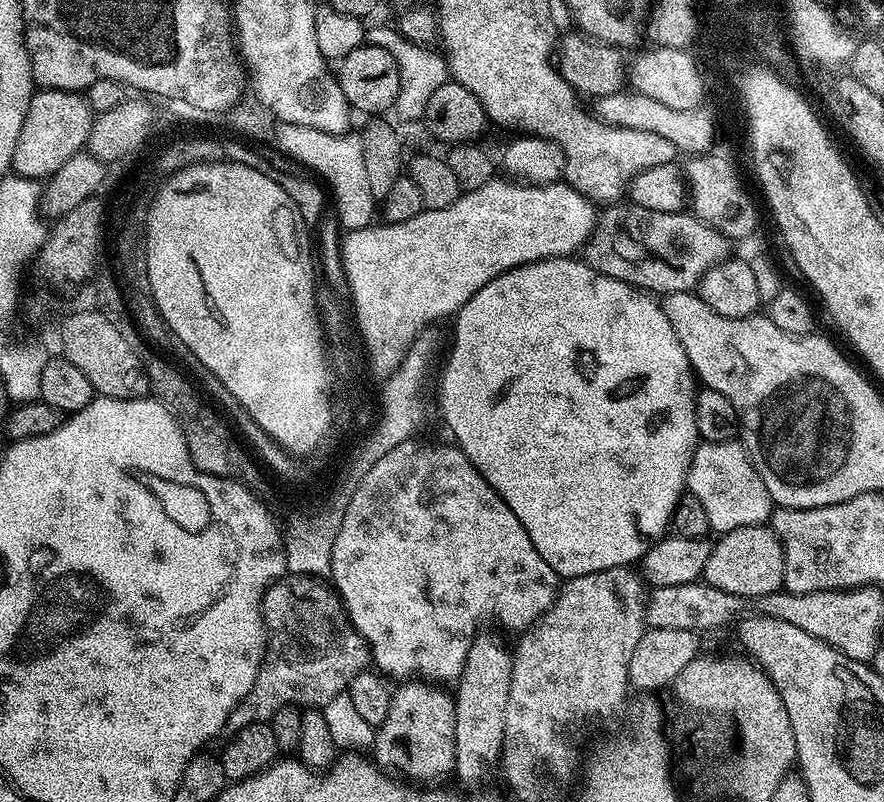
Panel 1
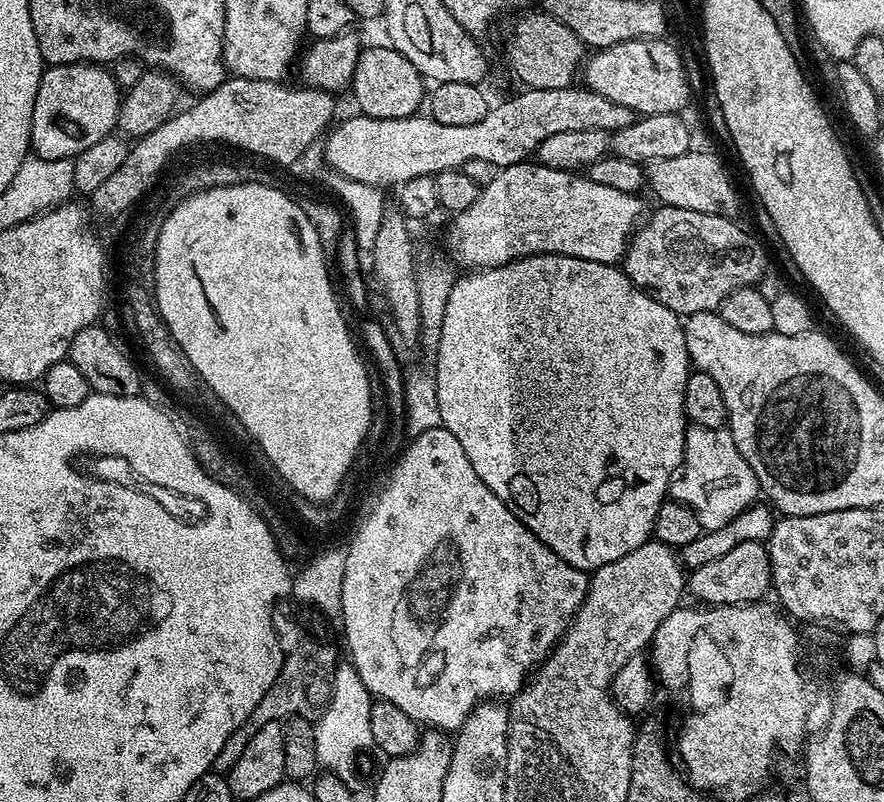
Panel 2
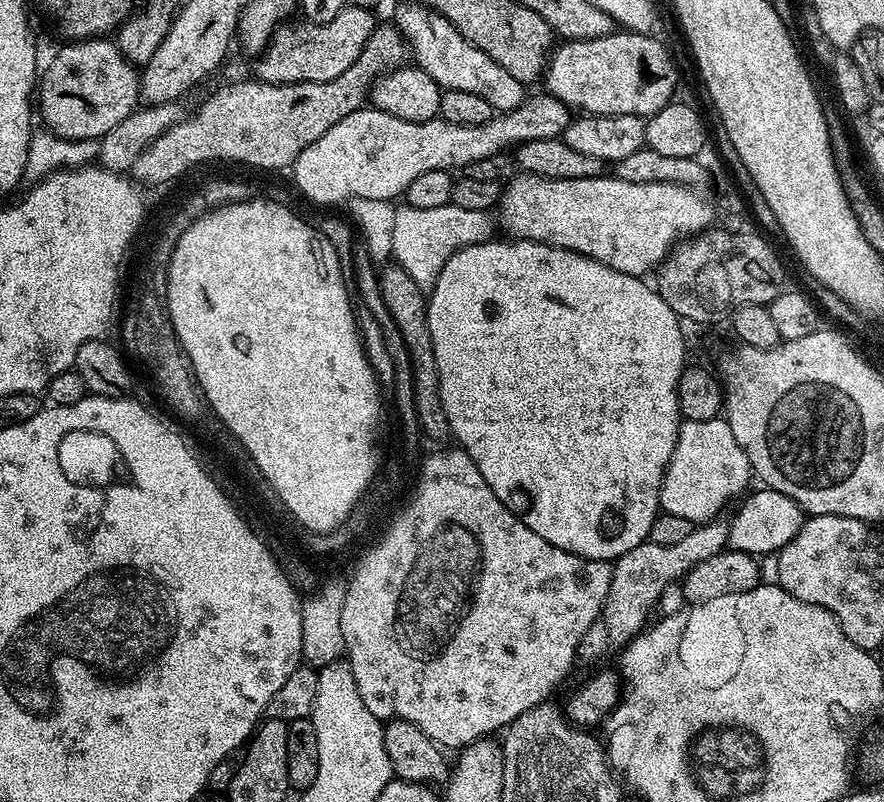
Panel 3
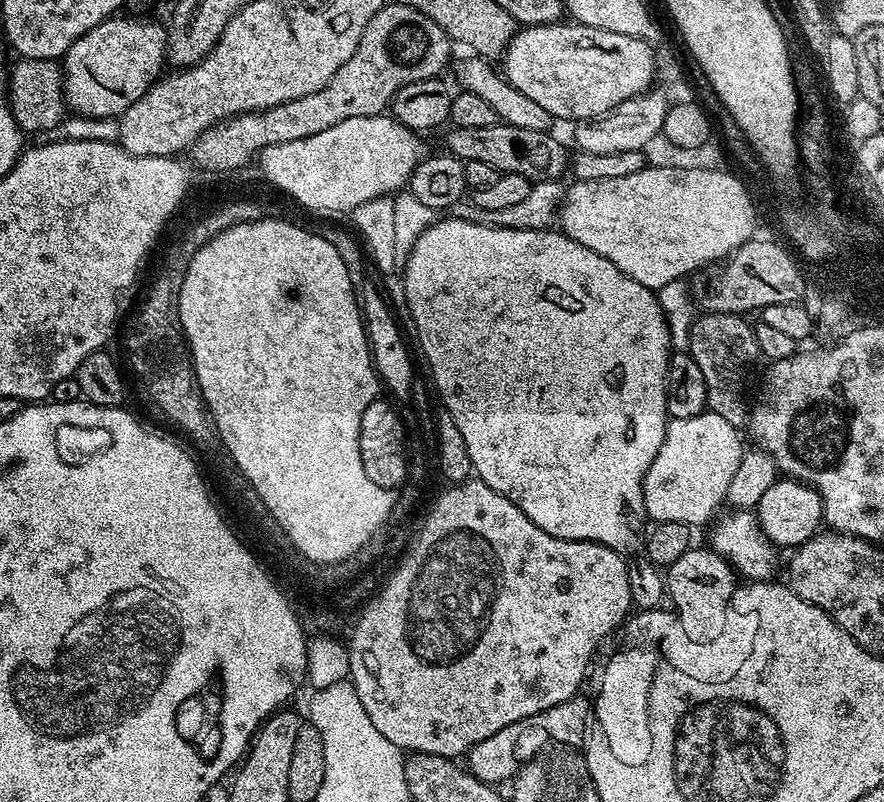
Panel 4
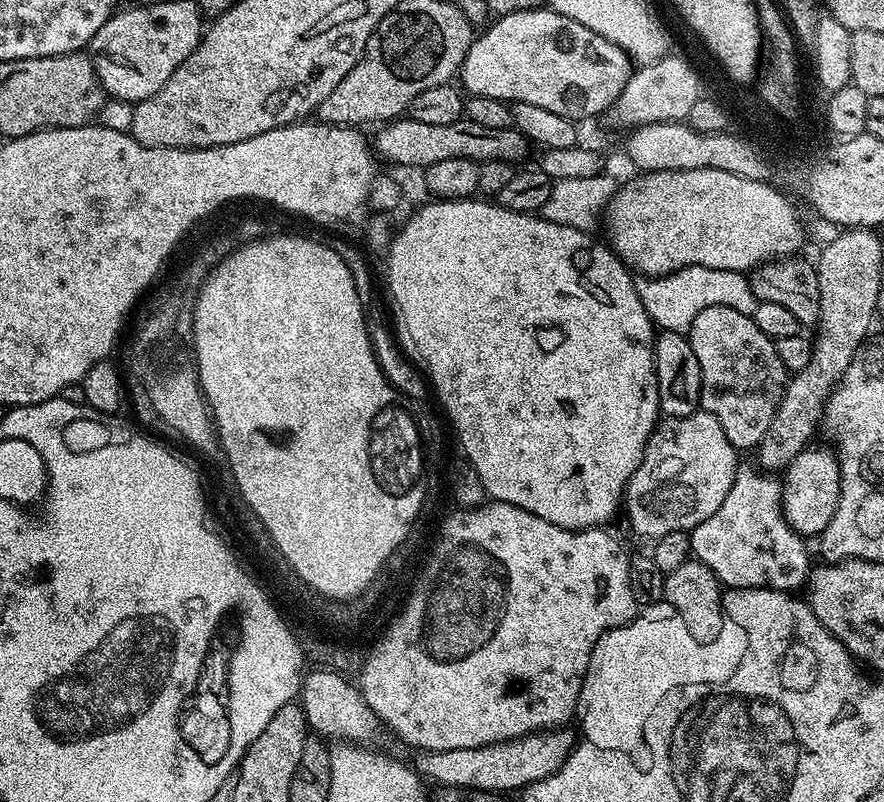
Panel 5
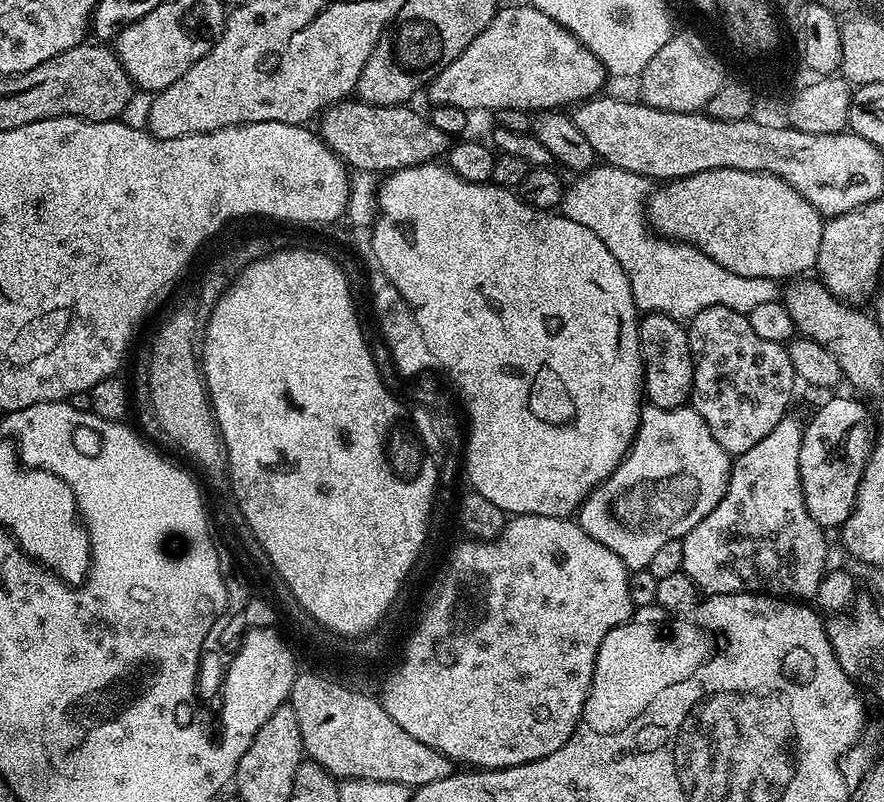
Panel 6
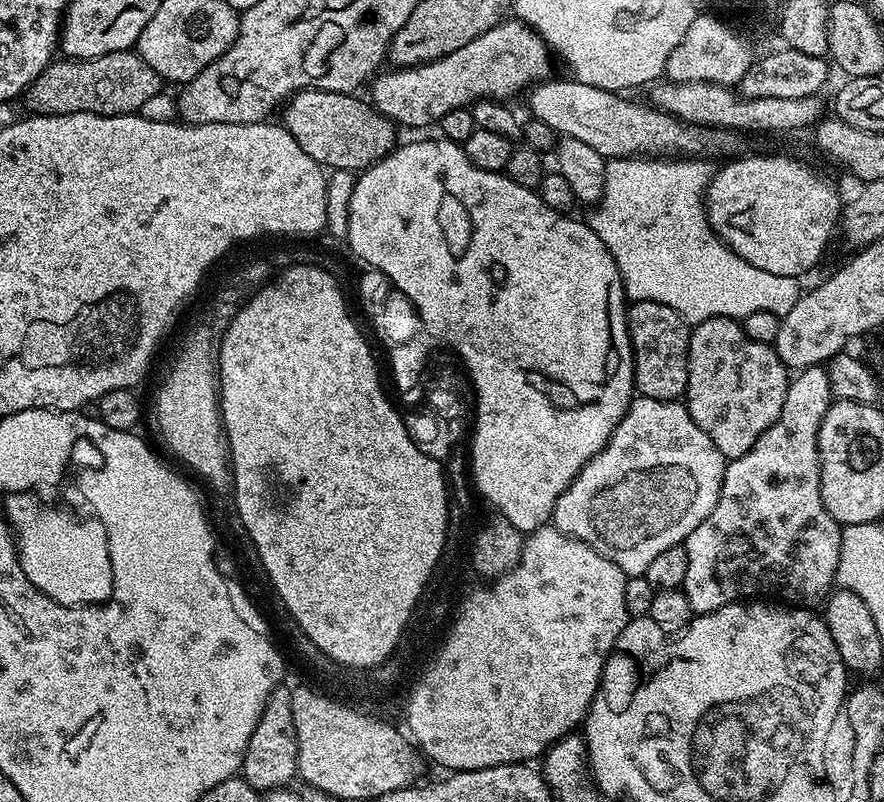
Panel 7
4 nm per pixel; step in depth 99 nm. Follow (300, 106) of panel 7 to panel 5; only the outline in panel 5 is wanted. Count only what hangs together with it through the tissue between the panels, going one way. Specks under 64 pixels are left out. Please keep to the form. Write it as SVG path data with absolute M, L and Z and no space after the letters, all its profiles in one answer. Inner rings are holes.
M397 118L381 123L375 132L374 152L381 161L389 160L392 164L417 170L429 168L434 166L434 162L443 162L450 158L470 158L477 162L501 160L516 166L524 162L519 160L526 159L528 148L530 149L530 141L515 126L494 129L465 118L446 126L434 126L432 123L418 122L411 118Z

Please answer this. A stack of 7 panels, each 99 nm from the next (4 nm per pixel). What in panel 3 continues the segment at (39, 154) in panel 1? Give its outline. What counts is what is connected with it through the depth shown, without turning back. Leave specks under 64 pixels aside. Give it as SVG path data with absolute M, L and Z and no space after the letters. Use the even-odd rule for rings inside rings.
M97 38L94 40L78 40L68 42L63 45L65 48L60 48L56 52L56 57L48 64L48 69L43 69L42 75L38 80L38 116L44 119L43 127L49 132L58 134L67 140L97 140L101 136L106 135L110 130L114 130L114 126L118 126L118 122L122 122L122 118L126 118L132 112L135 112L140 100L140 72L137 65L132 64L129 60L125 60L123 54L120 53L120 48L116 45L115 39L112 38Z

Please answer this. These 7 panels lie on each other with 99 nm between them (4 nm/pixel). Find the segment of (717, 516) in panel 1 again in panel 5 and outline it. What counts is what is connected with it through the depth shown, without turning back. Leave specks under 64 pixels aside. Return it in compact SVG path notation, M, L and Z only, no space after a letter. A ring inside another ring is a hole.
M697 410L686 418L661 419L652 431L638 470L634 470L628 488L624 491L622 512L623 515L628 515L628 524L632 527L633 534L649 536L649 541L655 542L662 538L662 534L697 528L703 520L710 518L710 514L714 514L714 510L718 510L718 506L722 506L726 494L730 494L730 486L734 486L738 471L736 456L738 450L730 438L726 438L722 425L718 423L718 418L714 418L714 414Z

